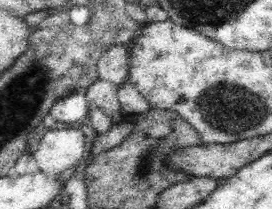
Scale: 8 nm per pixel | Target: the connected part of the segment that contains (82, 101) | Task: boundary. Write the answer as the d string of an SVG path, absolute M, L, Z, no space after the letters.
M74 92L64 99L53 103L49 109L49 115L45 119L55 121L57 125L78 126L81 119L88 114L89 101L86 92Z

